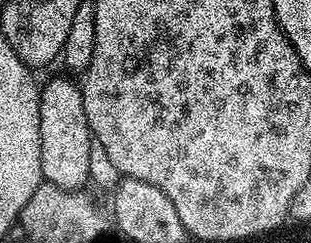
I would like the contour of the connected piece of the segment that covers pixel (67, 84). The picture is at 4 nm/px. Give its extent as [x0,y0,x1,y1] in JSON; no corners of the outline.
[40,76,94,190]

